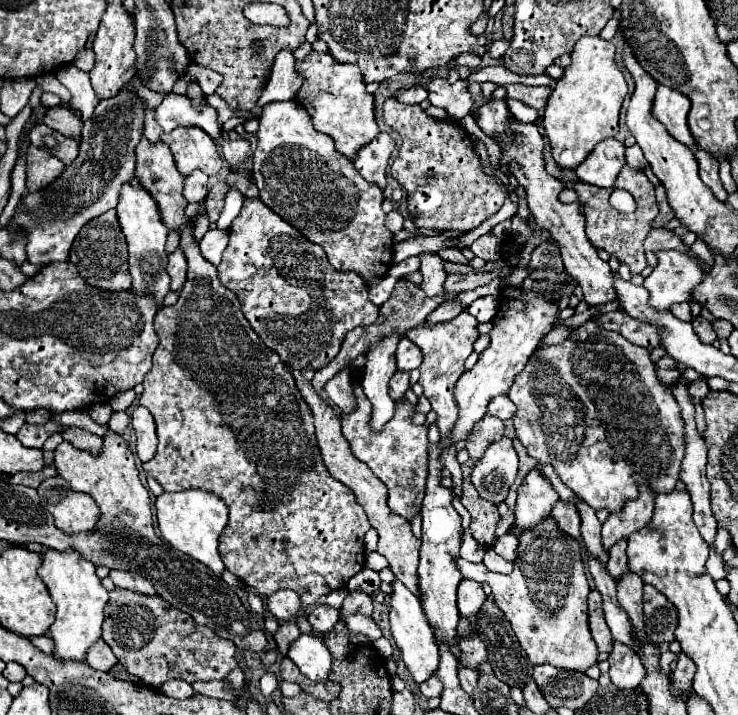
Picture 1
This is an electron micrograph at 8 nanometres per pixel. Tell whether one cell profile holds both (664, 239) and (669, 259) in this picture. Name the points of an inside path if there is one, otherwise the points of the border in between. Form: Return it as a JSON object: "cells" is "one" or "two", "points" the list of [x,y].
{"cells":"two","points":[[658,252],[662,250],[683,252],[686,256],[693,259],[694,262],[697,262],[705,274]]}

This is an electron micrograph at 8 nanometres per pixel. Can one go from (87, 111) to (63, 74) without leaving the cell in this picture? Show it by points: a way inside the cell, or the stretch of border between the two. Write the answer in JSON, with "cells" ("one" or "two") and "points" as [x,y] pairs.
{"cells":"one","points":[[82,92]]}

